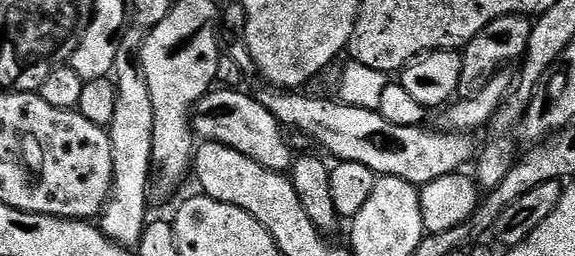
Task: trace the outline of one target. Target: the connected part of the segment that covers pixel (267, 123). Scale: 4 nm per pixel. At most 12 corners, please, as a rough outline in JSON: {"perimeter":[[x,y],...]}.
{"perimeter":[[209,92],[193,130],[286,173],[287,134],[257,96]]}

